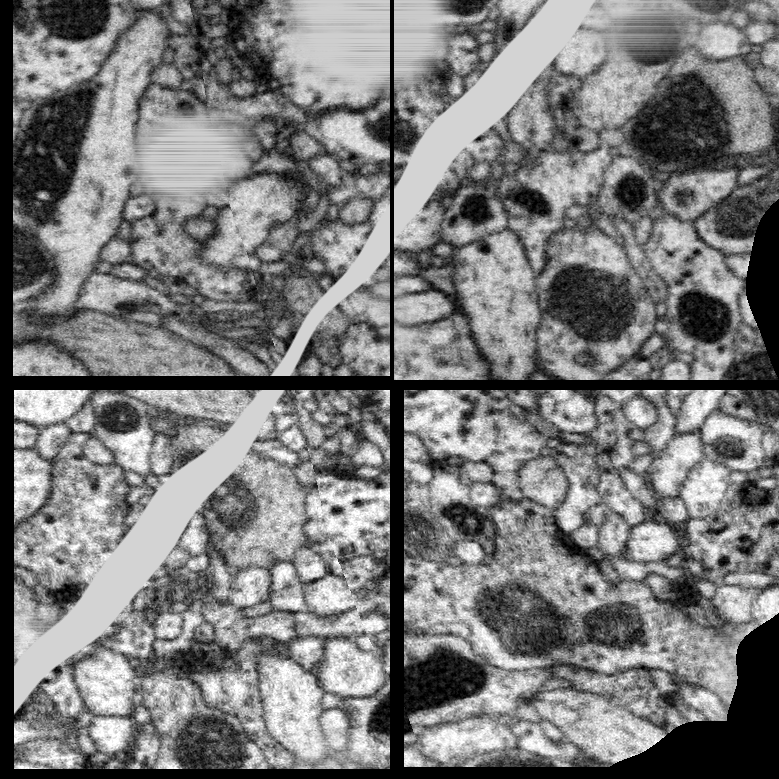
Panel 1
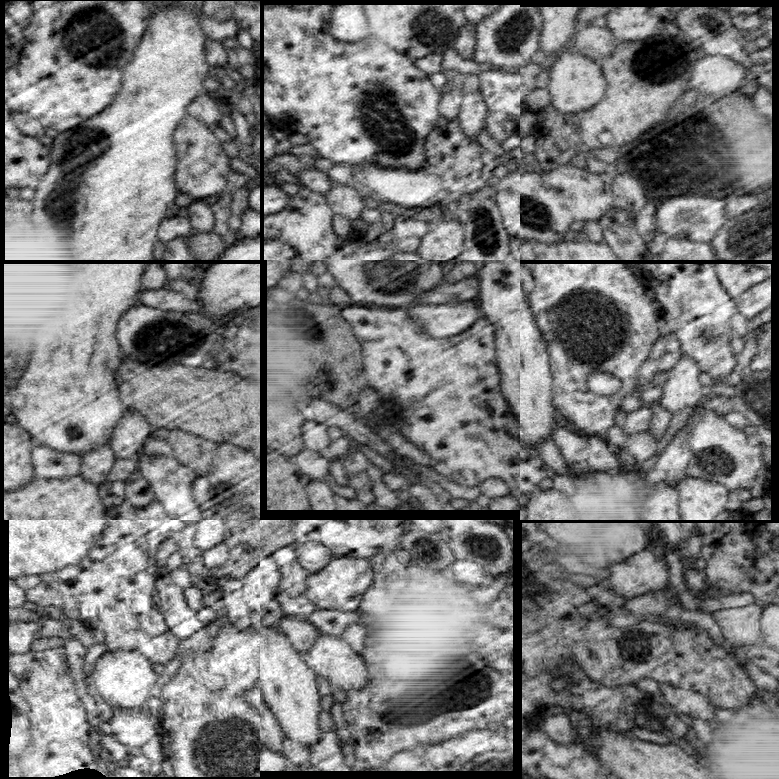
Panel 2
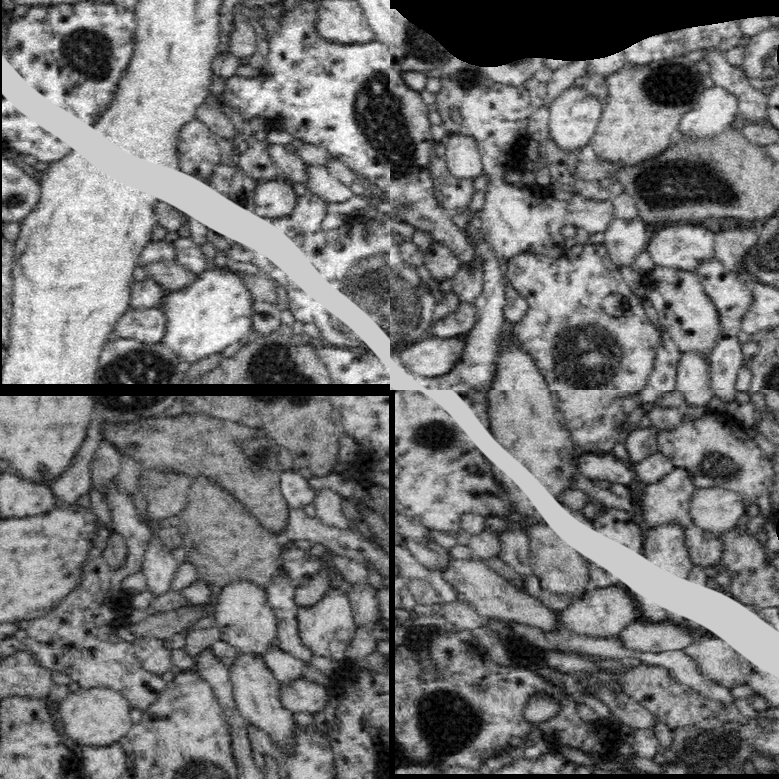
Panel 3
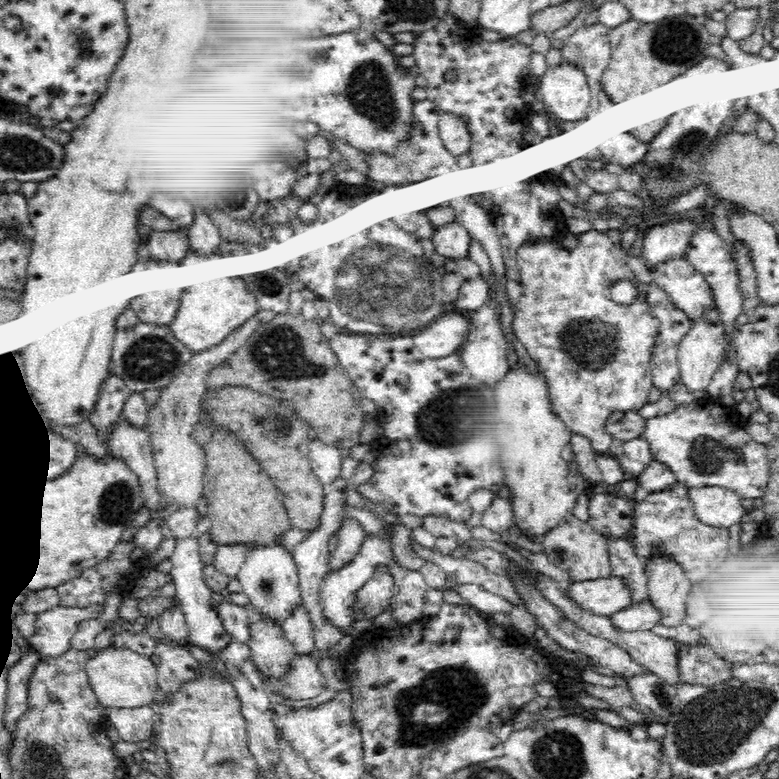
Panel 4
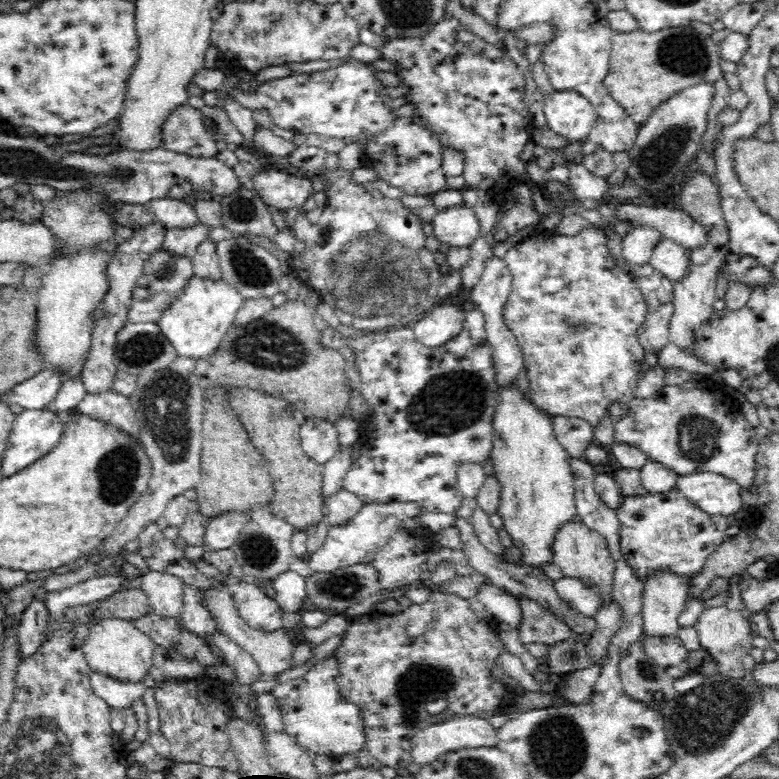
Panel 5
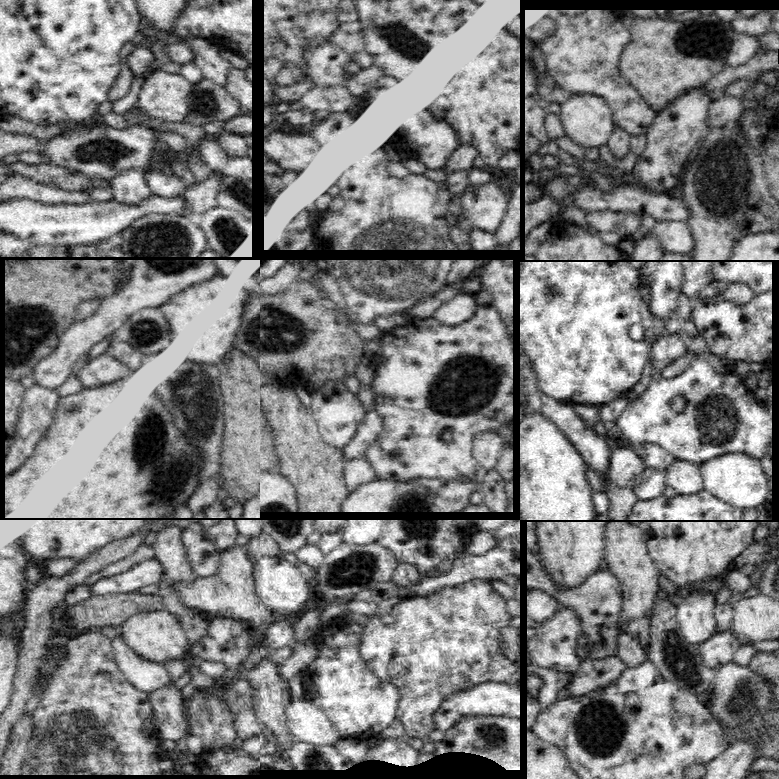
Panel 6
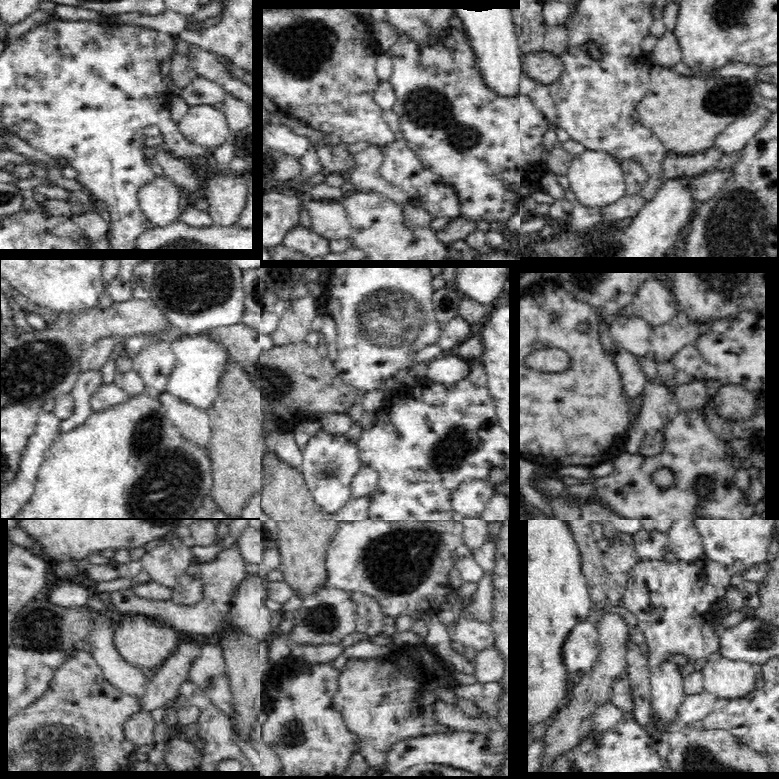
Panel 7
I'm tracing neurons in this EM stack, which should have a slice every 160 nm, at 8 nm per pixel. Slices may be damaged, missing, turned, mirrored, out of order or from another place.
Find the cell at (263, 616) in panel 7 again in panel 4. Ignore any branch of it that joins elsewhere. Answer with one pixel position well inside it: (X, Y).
(271, 654)

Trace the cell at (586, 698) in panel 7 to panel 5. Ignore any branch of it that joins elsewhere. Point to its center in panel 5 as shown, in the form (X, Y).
(580, 552)

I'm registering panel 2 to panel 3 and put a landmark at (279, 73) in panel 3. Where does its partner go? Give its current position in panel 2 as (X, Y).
(271, 79)

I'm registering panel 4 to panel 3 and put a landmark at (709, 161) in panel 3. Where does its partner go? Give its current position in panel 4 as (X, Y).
(717, 145)

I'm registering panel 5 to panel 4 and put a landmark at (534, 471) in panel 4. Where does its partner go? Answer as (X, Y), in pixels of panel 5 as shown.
(530, 459)

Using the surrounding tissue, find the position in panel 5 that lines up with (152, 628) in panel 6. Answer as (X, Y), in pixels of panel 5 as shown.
(121, 634)

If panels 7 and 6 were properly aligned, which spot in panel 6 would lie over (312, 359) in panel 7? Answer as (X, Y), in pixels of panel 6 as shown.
(307, 303)

